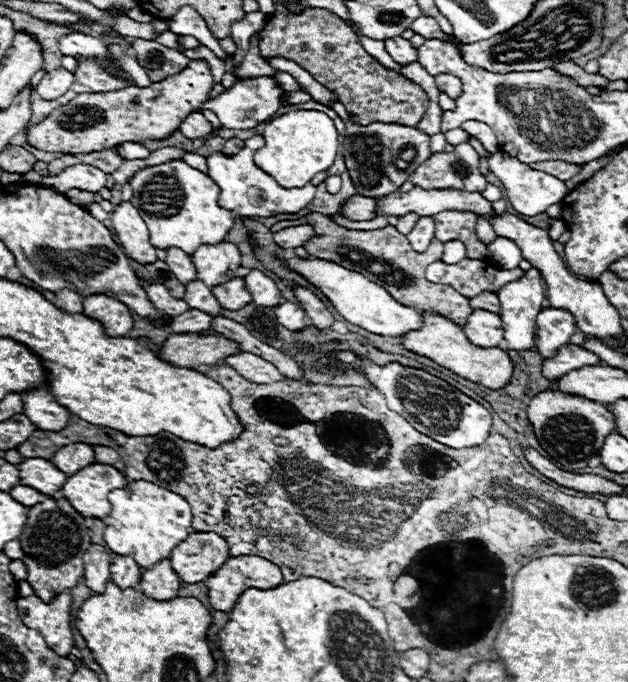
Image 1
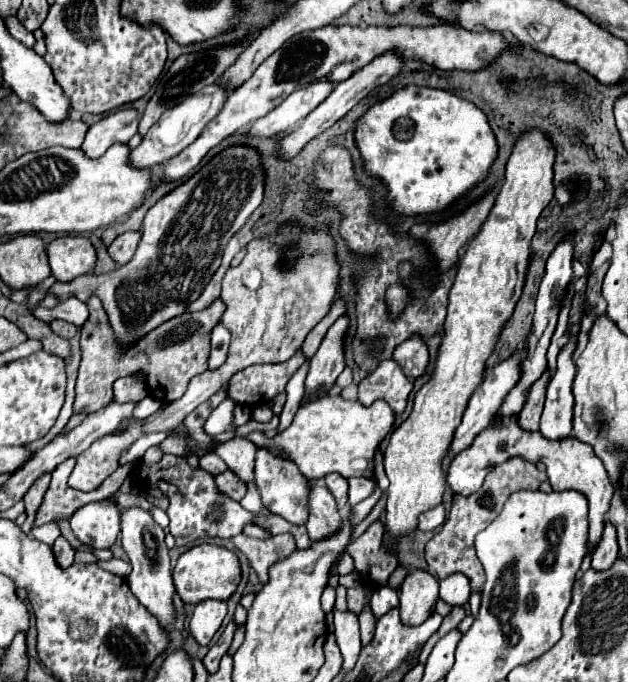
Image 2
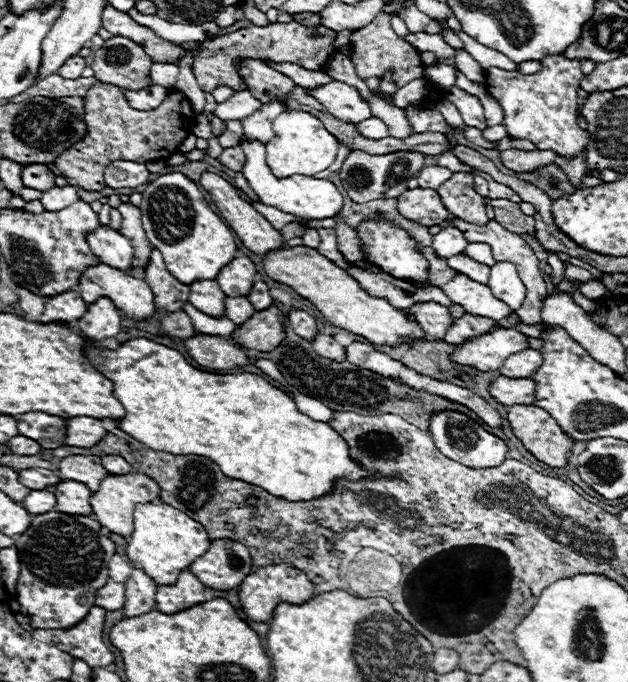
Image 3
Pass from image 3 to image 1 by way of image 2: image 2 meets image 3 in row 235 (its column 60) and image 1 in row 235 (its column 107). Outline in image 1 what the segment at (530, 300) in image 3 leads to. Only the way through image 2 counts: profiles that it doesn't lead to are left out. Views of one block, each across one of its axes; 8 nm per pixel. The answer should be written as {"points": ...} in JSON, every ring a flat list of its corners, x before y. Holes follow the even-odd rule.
{"points":[[478,218,478,236,480,236,480,240,484,244,490,244,490,242,494,242,498,238,492,224,488,220,484,220,484,218]]}

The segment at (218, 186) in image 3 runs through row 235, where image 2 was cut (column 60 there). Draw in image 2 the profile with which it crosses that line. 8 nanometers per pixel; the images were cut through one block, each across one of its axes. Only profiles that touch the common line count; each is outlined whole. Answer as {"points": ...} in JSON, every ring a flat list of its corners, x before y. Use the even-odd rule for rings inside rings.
{"points":[[60,236,48,244,46,252,52,274,60,282,68,282,94,270,96,250,84,236]]}

